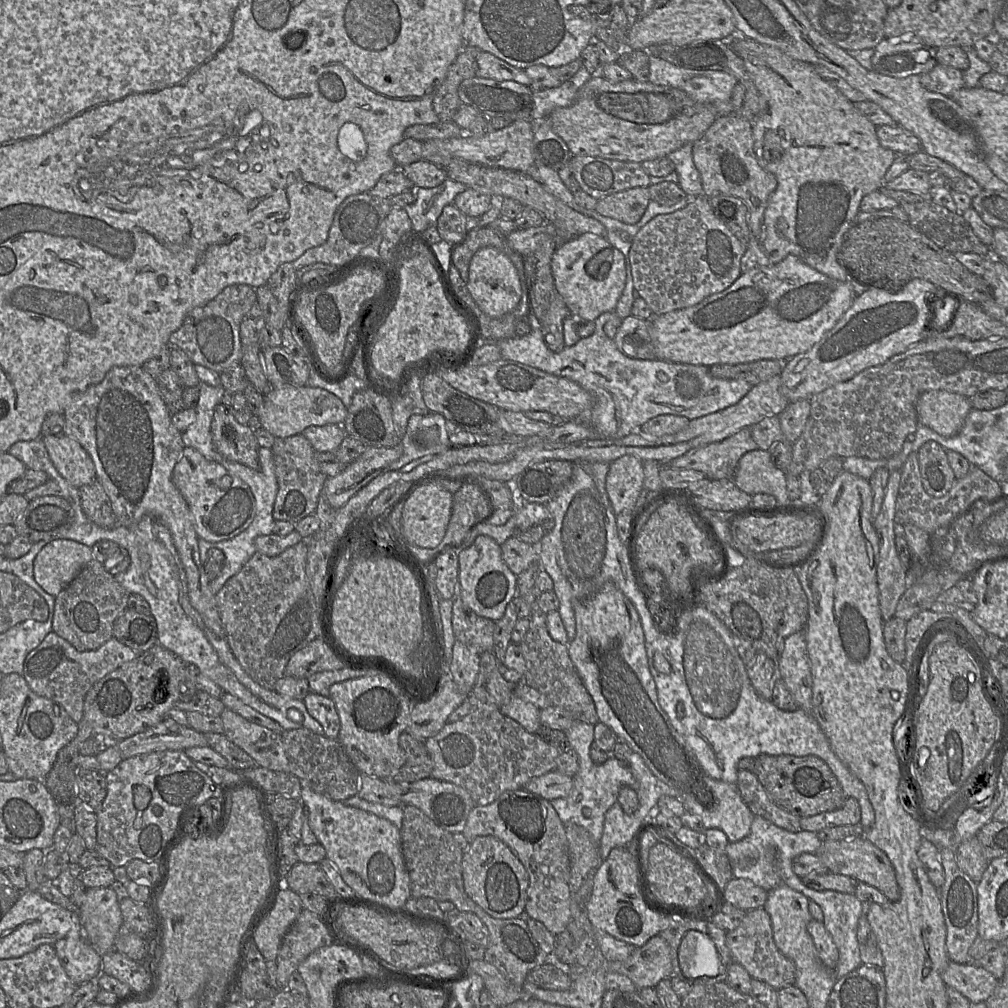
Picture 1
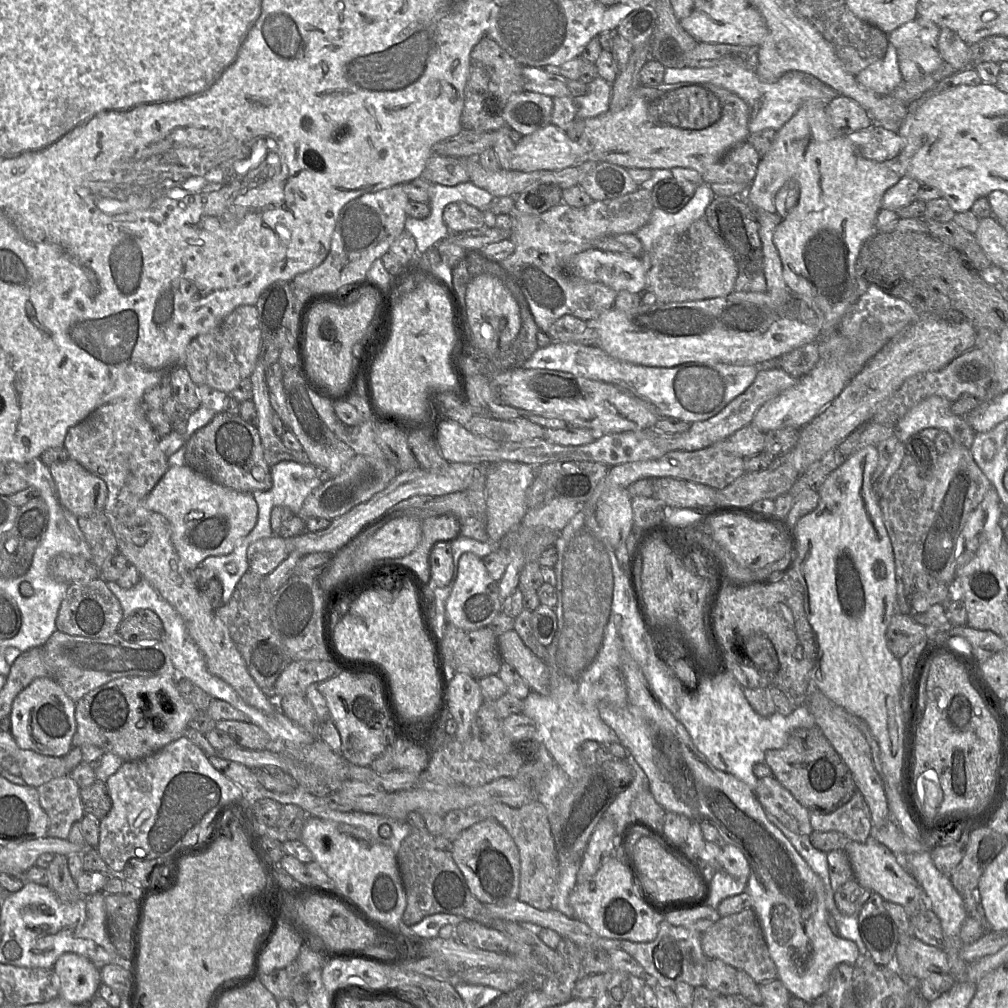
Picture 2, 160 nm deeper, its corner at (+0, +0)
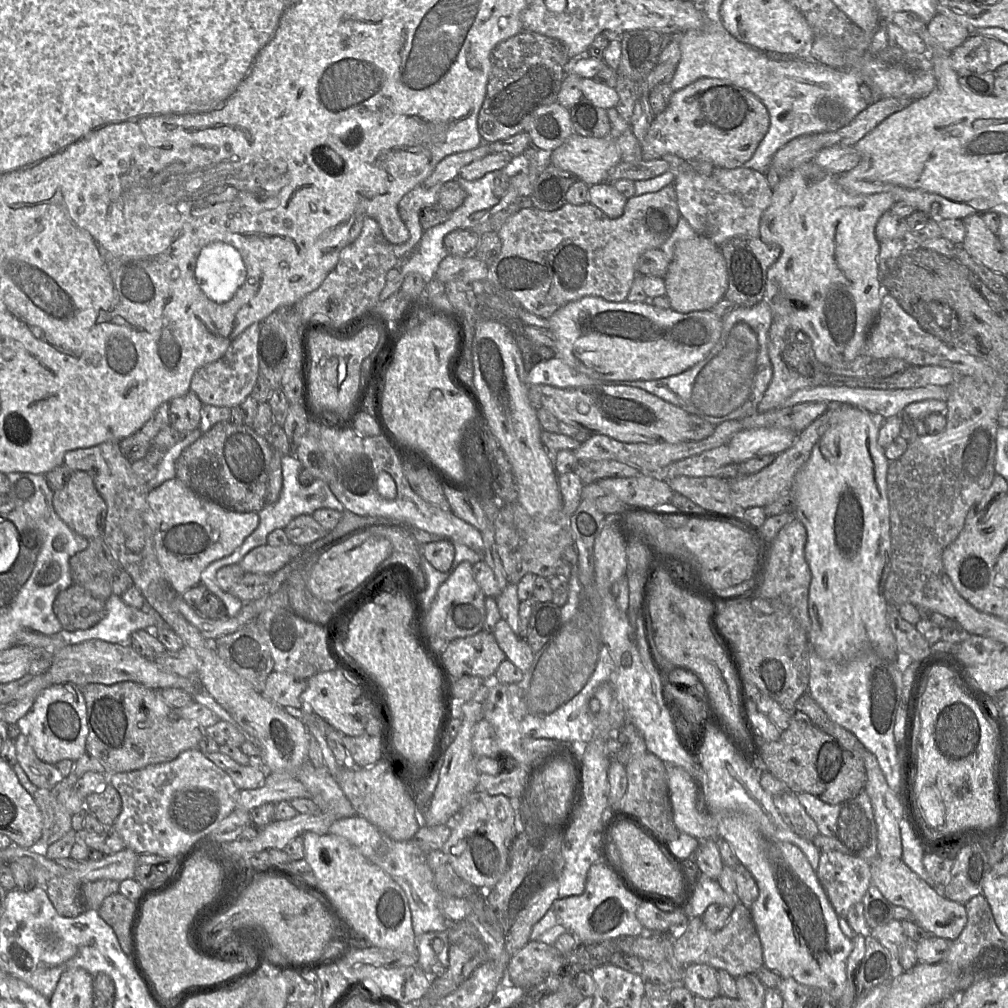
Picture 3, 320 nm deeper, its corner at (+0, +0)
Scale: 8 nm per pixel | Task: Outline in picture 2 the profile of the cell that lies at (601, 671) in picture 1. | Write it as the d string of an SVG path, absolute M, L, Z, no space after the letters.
M626 654L626 655L622 655L622 657L621 657L621 662L620 662L620 664L619 664L619 670L620 670L620 672L621 672L621 674L622 674L622 677L623 677L623 679L624 679L624 682L625 682L625 685L626 685L626 688L627 688L627 695L628 695L628 704L627 704L627 706L626 706L626 707L625 707L625 708L623 708L623 709L612 709L612 708L609 708L609 707L600 707L600 708L599 708L599 715L600 715L600 718L601 718L601 719L602 719L602 720L603 720L603 721L604 721L604 722L605 722L605 723L606 723L606 724L607 724L607 725L608 725L608 726L609 726L609 727L610 727L610 728L611 728L611 729L612 729L612 730L613 730L613 731L614 731L614 732L615 732L615 733L616 733L616 735L617 735L617 738L618 738L618 741L619 741L619 742L620 742L620 743L621 743L621 744L622 744L622 745L623 745L623 747L624 747L624 748L625 748L625 749L626 749L626 750L627 750L627 751L628 751L628 753L629 753L629 754L630 754L630 755L631 755L631 756L632 756L632 757L633 757L633 758L634 758L634 760L635 760L635 761L636 761L636 763L637 763L637 764L638 764L638 765L639 765L639 766L640 766L640 768L641 768L641 769L642 769L642 770L643 770L643 772L644 772L644 773L645 773L645 775L646 775L646 777L647 777L647 779L648 779L648 781L649 781L649 790L650 790L650 792L651 792L651 793L652 793L652 795L653 795L653 797L654 797L654 799L655 799L655 801L656 801L656 802L657 802L657 803L658 803L658 804L659 804L659 805L660 805L660 806L661 806L661 807L662 807L662 808L663 808L663 809L664 809L664 810L665 810L665 812L674 812L674 813L678 813L678 814L682 814L682 815L684 815L684 816L686 816L686 817L688 817L688 818L689 818L689 819L690 819L690 820L692 820L692 821L693 821L693 822L701 822L701 821L708 821L708 822L709 822L709 823L710 823L710 824L712 824L712 825L713 825L713 826L714 826L714 827L715 827L715 828L716 828L716 829L717 829L717 830L718 830L718 832L719 832L719 833L720 833L720 835L721 835L721 837L722 837L722 839L723 839L723 842L724 842L724 843L725 843L725 844L730 844L730 845L733 845L733 846L735 846L735 847L737 847L737 848L738 848L738 849L739 849L739 850L740 850L740 851L741 851L741 852L742 852L742 853L743 853L743 855L744 855L744 856L745 856L745 858L746 858L746 859L747 859L747 861L748 861L748 863L749 863L749 866L750 866L750 873L749 873L749 878L748 878L748 881L747 881L747 884L746 884L746 889L745 889L745 892L746 892L746 893L748 893L748 894L749 894L749 895L750 895L750 897L751 897L751 900L752 900L752 907L751 907L751 908L752 908L752 909L753 909L753 910L754 910L754 912L755 912L755 914L756 914L756 915L757 915L757 917L758 917L758 919L759 919L759 921L760 921L760 924L761 924L761 927L762 927L762 931L763 931L763 934L764 934L764 938L765 938L765 941L766 941L766 943L767 943L767 946L768 946L768 951L769 951L769 954L770 954L770 957L771 957L771 959L772 959L772 960L773 960L773 962L774 962L774 963L775 963L775 965L776 965L776 968L777 968L777 979L778 979L778 980L780 980L780 981L781 981L781 982L782 982L782 983L783 983L783 985L784 985L784 986L785 986L785 987L786 987L786 988L787 988L787 990L788 990L788 991L789 991L789 992L790 992L790 993L791 993L791 995L792 995L792 996L795 996L795 997L797 997L797 998L799 998L799 999L801 999L801 1000L803 1000L803 1001L805 1001L805 1002L807 1002L807 1003L811 1003L811 1002L813 1002L813 1001L814 1001L814 1000L815 1000L815 999L817 999L817 998L818 998L818 997L820 997L820 996L821 996L821 995L823 995L823 994L824 994L824 993L825 993L825 992L826 992L826 991L827 991L827 990L828 990L828 988L829 988L829 982L830 982L830 974L831 974L831 972L832 972L832 971L833 971L833 969L834 969L834 968L835 968L835 967L836 967L836 966L838 966L838 965L839 965L839 964L841 964L841 963L845 963L845 964L848 964L848 965L855 965L855 964L856 964L856 962L857 962L857 960L858 960L858 957L859 957L859 951L858 951L858 948L857 948L857 945L856 945L856 944L855 944L855 943L854 943L854 942L853 942L853 941L851 941L851 940L848 940L848 939L845 939L845 938L841 938L841 937L840 937L840 936L839 936L839 935L838 935L838 929L837 929L837 925L836 925L836 930L837 930L837 935L835 935L835 934L834 934L834 933L833 933L833 932L832 932L832 931L831 931L831 929L830 929L830 927L829 927L829 925L828 925L828 923L827 923L827 916L828 916L828 915L829 915L829 911L828 911L828 909L827 909L827 907L826 907L826 892L825 892L825 888L824 888L824 884L823 884L823 882L822 882L822 880L821 880L821 878L820 878L820 877L819 877L819 876L818 876L818 875L817 875L817 874L816 874L816 873L815 873L815 872L814 872L814 871L813 871L813 870L812 870L812 869L811 869L811 868L810 868L810 866L809 866L809 865L808 865L808 864L807 864L807 863L806 863L806 861L805 861L805 860L804 860L804 859L803 859L803 858L802 858L802 856L801 856L801 855L800 855L800 854L799 854L799 853L798 853L798 852L797 852L797 851L796 851L796 849L795 849L795 848L794 848L794 846L793 846L793 845L792 845L792 844L791 844L791 843L790 843L790 841L789 841L789 840L788 840L788 839L787 839L787 838L786 838L786 837L785 837L785 836L784 836L784 835L783 835L783 833L782 833L782 832L781 832L781 831L780 831L780 830L779 830L779 829L778 829L778 828L777 828L777 827L775 827L775 826L774 826L774 825L773 825L773 824L772 824L772 823L771 823L771 822L770 822L770 821L769 821L769 820L768 820L768 819L767 819L767 817L766 817L766 813L765 813L765 810L764 810L764 809L763 809L763 807L762 807L762 805L761 805L761 804L760 804L760 802L759 802L759 801L758 801L758 799L757 799L757 798L756 798L756 796L755 796L755 793L754 793L754 791L752 791L752 790L751 790L751 789L750 789L750 788L749 788L749 786L748 786L748 785L746 785L746 784L745 784L745 783L744 783L744 782L743 782L743 781L741 781L741 780L739 780L739 779L738 779L738 778L736 778L736 777L735 777L735 776L733 776L733 775L731 775L731 774L729 774L729 773L726 773L726 772L723 772L723 771L720 771L720 770L718 770L718 769L716 769L716 768L715 768L715 767L713 767L713 766L712 766L712 765L711 765L711 763L710 763L710 762L709 762L709 761L708 761L708 760L707 760L707 759L706 759L706 757L705 757L705 756L704 756L704 755L703 755L703 754L702 754L702 753L701 753L701 752L699 752L699 751L698 751L698 749L697 749L697 748L696 748L696 747L695 747L695 745L694 745L694 744L693 744L693 742L692 742L692 740L691 740L691 738L690 738L690 735L689 735L689 734L688 734L688 732L687 732L687 731L686 731L686 729L685 729L685 728L684 728L684 726L683 726L683 725L682 725L682 724L681 724L681 723L680 723L680 722L679 722L679 721L677 721L677 720L676 720L676 719L675 719L675 718L674 718L674 716L673 716L673 715L672 715L672 714L671 714L671 712L670 712L670 711L669 711L669 710L668 710L668 709L667 709L667 708L666 708L666 707L665 707L665 706L664 706L664 705L663 705L663 704L662 704L662 703L661 703L661 702L660 702L660 700L659 700L659 699L658 699L658 698L657 698L657 696L656 696L656 695L655 695L655 693L654 693L654 692L653 692L653 691L652 691L652 689L651 689L651 687L650 687L650 686L649 686L649 684L648 684L648 682L647 682L647 680L646 680L646 679L645 679L645 677L644 677L644 674L643 674L643 672L642 672L642 670L641 670L641 668L640 668L640 667L639 667L639 665L638 665L638 664L637 664L637 663L636 663L636 662L635 662L635 661L634 661L634 660L633 660L633 659L632 659L632 658L631 658L631 657L630 657L630 656L629 656L629 655L627 655L627 654Z

